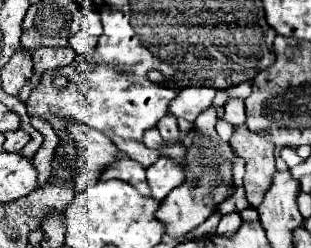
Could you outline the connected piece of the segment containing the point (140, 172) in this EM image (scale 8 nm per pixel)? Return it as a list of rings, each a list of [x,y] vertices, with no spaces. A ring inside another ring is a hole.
[[[124,153],[120,157],[120,161],[112,163],[110,167],[104,169],[102,173],[102,179],[124,179],[128,181],[130,185],[134,185],[142,195],[150,197],[150,185],[146,181],[146,173],[144,173],[144,167],[132,159],[128,159]]]

